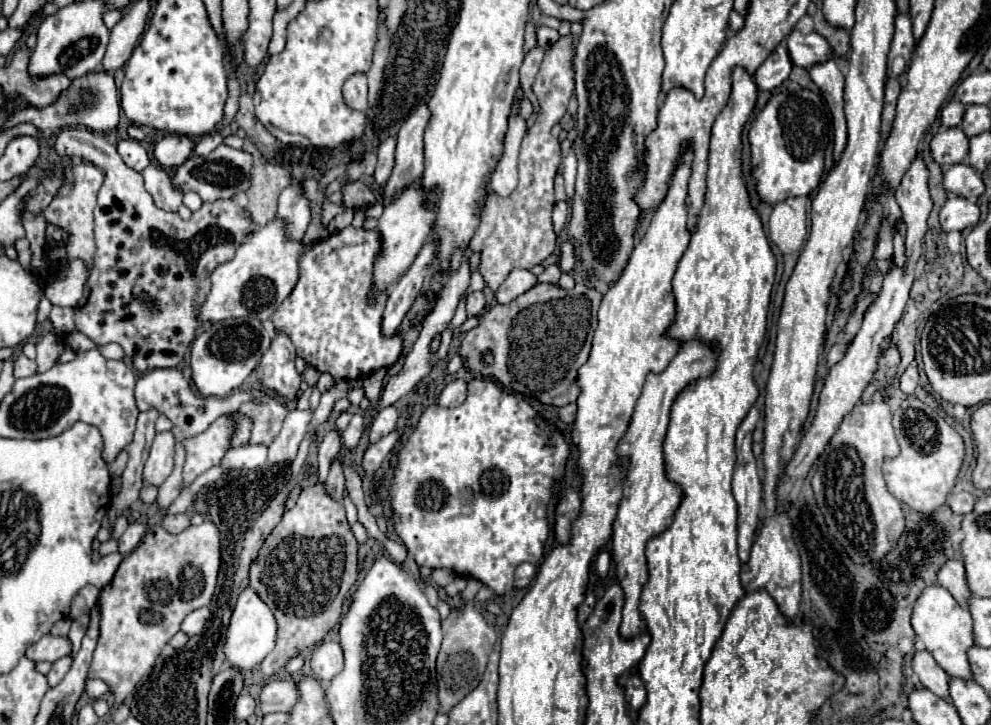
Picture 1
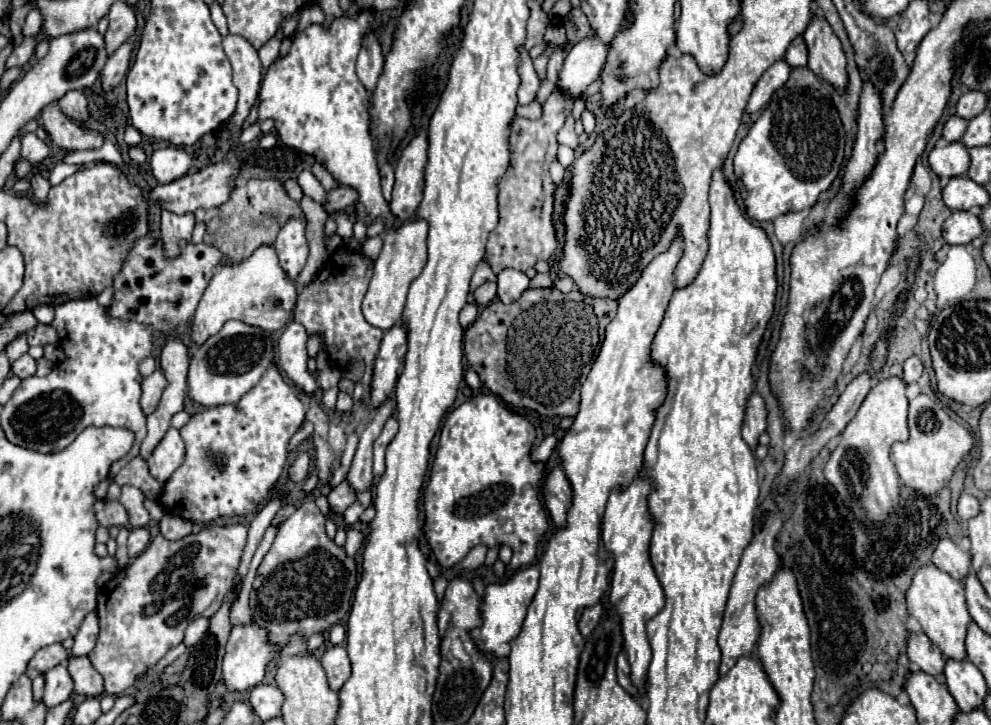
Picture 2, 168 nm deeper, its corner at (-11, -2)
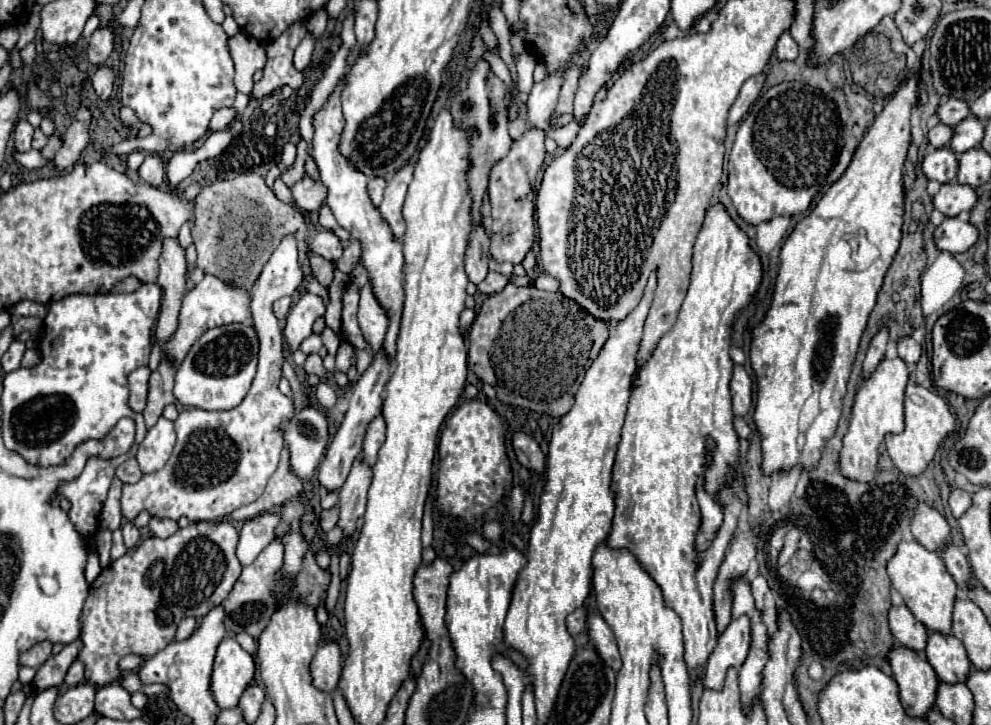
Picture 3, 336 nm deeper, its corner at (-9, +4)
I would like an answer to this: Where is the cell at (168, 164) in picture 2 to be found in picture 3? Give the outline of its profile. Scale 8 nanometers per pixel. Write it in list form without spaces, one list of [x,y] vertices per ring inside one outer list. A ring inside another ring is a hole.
[[[148,154],[146,160],[142,162],[142,166],[138,168],[138,178],[150,186],[160,186],[164,176],[166,176],[166,170],[164,170],[162,158]]]

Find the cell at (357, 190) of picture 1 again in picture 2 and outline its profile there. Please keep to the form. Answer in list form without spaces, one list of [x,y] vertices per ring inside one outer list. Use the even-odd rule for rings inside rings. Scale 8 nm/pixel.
[[[338,186],[334,190],[328,192],[328,204],[326,204],[326,212],[332,210],[346,210],[350,206],[354,206],[358,200],[358,192],[354,188],[348,186]]]

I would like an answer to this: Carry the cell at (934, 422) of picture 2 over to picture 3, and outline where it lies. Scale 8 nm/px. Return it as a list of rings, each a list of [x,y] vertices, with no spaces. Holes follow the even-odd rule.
[[[910,382],[905,389],[904,399],[904,432],[900,434],[886,434],[884,446],[894,462],[894,466],[906,474],[906,476],[916,476],[926,470],[926,466],[932,462],[936,450],[940,448],[942,440],[954,430],[956,420],[948,410],[948,404],[934,392],[922,388],[920,384]]]

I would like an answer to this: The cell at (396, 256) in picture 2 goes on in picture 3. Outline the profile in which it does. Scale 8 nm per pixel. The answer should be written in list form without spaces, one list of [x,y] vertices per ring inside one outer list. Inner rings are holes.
[[[366,284],[360,290],[360,306],[358,306],[358,324],[360,330],[364,334],[364,340],[370,348],[370,354],[376,354],[382,348],[384,336],[386,336],[386,328],[388,328],[388,316],[382,310],[382,306],[378,306],[370,284]]]

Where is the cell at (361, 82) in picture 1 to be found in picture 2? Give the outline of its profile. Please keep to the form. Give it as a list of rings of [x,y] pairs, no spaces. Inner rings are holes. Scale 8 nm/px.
[[[374,34],[366,36],[362,42],[362,50],[356,62],[356,74],[358,80],[364,84],[364,88],[372,94],[372,88],[376,88],[376,80],[380,78],[380,72],[384,68],[384,56],[380,50],[380,42]]]

